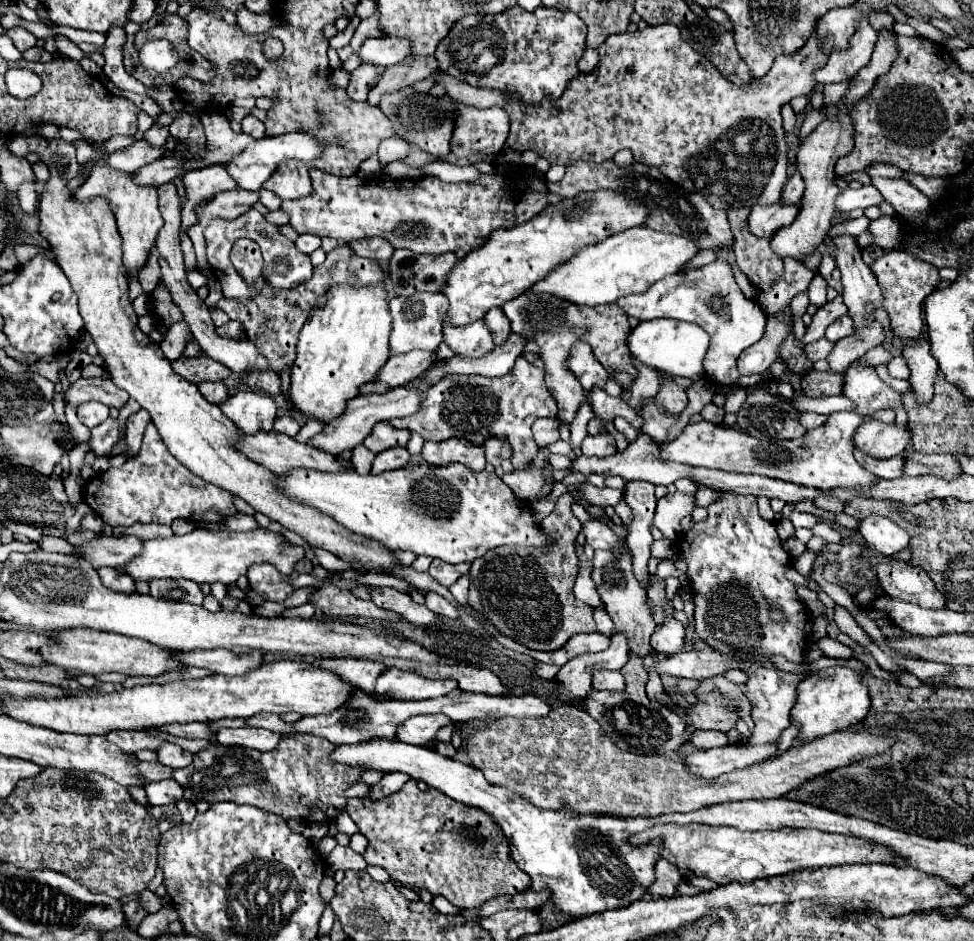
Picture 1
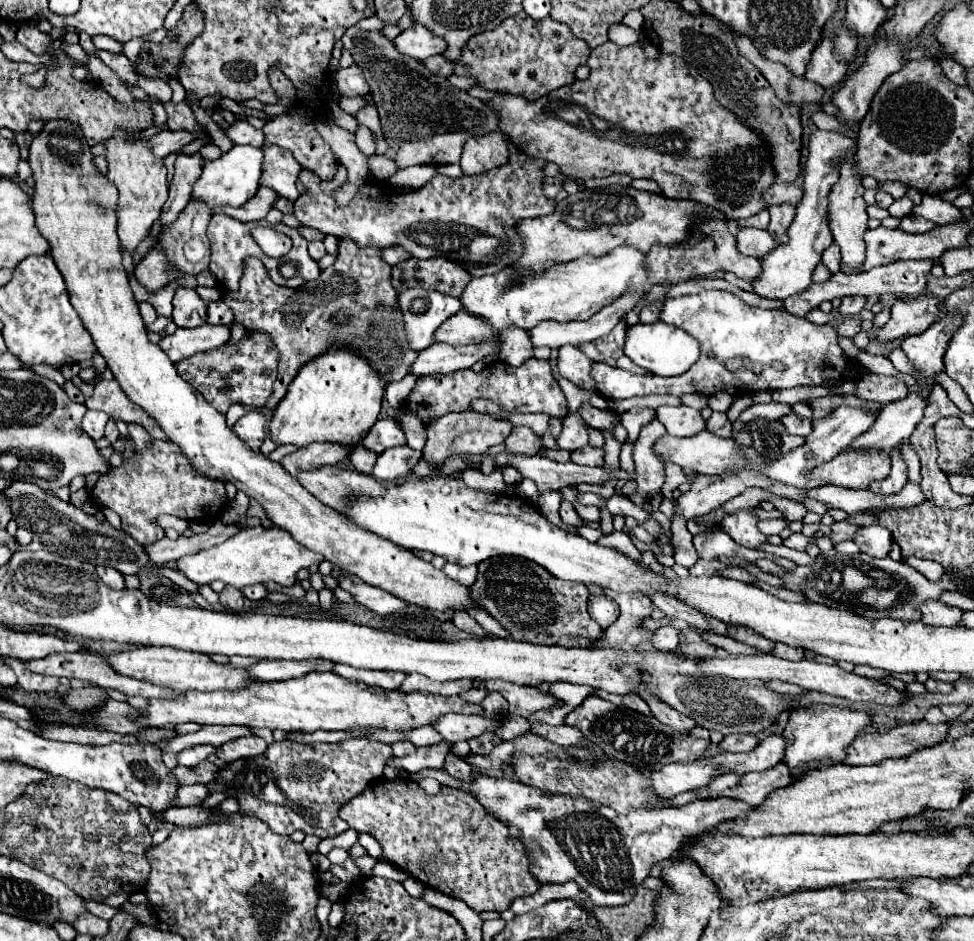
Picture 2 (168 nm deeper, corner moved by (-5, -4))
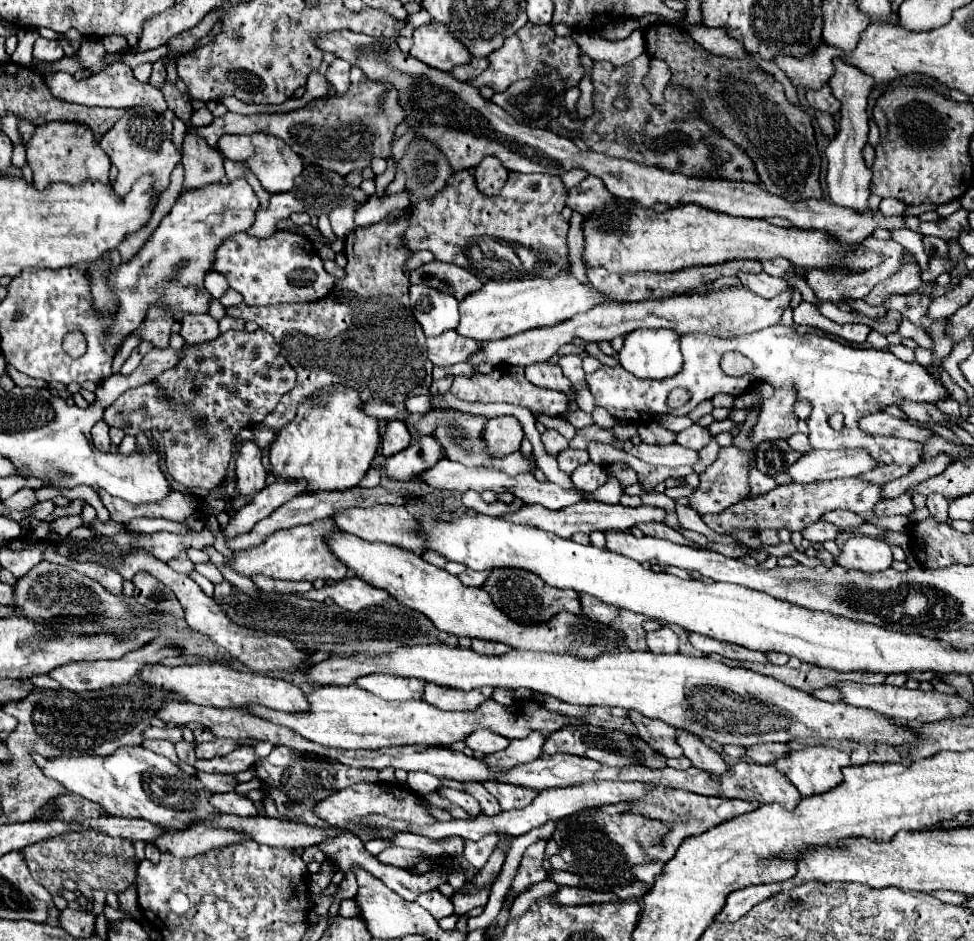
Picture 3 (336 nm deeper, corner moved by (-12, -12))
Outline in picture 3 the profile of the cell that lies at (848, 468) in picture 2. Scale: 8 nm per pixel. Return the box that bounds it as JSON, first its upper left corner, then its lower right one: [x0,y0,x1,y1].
[704,477,910,533]

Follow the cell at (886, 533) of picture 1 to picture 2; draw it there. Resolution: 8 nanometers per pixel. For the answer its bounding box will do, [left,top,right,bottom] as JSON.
[853,525,893,557]

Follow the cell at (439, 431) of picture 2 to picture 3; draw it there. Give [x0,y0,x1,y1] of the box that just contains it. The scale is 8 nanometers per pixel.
[482,417,524,459]

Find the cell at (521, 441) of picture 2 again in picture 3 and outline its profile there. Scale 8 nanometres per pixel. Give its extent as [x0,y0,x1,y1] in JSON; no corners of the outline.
[542,429,568,455]

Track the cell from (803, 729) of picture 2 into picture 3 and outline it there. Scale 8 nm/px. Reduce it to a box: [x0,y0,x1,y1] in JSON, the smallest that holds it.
[776,745,852,797]

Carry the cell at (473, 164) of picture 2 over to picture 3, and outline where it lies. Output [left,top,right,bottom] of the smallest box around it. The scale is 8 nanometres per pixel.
[474,155,508,195]

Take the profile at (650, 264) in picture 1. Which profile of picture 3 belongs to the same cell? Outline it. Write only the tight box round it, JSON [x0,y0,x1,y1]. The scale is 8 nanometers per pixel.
[456,271,610,341]

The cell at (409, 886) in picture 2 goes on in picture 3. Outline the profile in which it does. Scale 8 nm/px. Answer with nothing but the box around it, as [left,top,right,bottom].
[414,889,454,919]

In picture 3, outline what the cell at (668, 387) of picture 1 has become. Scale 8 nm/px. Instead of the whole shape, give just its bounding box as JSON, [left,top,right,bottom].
[676,423,712,451]

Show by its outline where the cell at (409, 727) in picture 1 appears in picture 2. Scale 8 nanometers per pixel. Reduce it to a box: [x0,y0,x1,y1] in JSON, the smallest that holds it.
[435,713,501,743]

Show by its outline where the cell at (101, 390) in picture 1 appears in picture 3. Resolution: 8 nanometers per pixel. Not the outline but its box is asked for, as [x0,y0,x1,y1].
[104,329,296,489]

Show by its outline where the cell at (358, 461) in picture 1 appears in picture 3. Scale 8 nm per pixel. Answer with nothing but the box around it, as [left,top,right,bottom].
[360,465,380,487]

